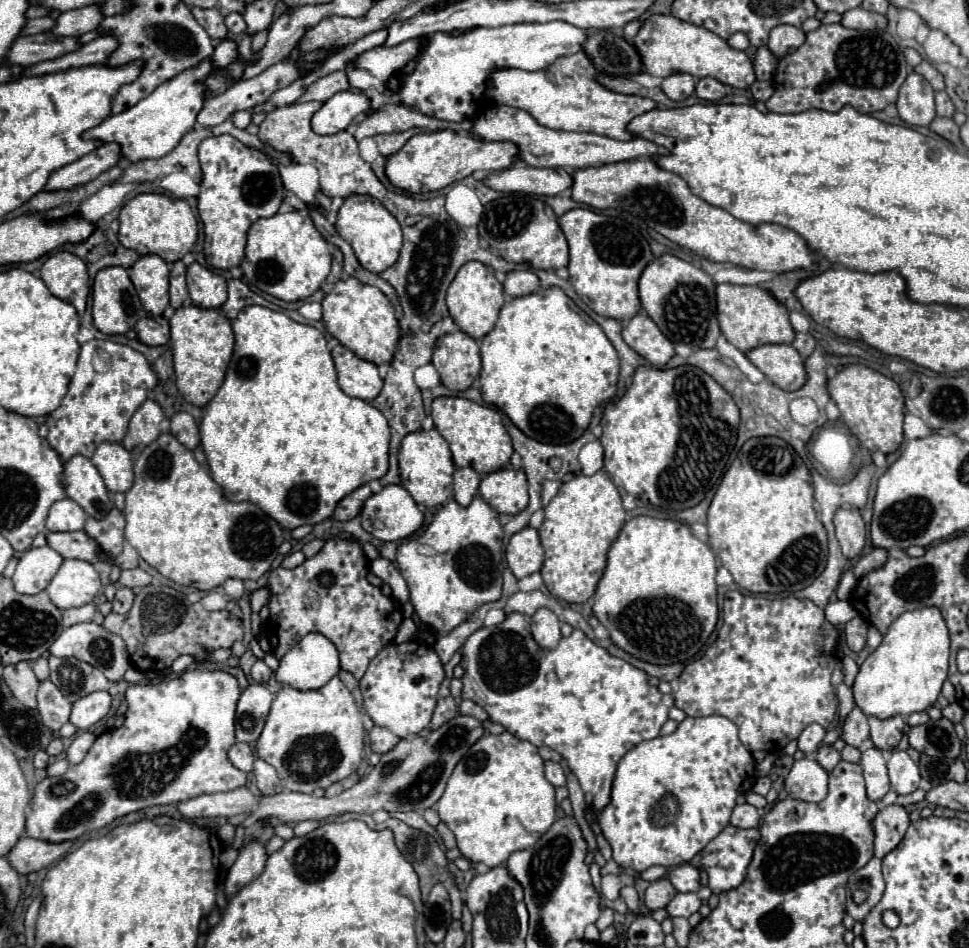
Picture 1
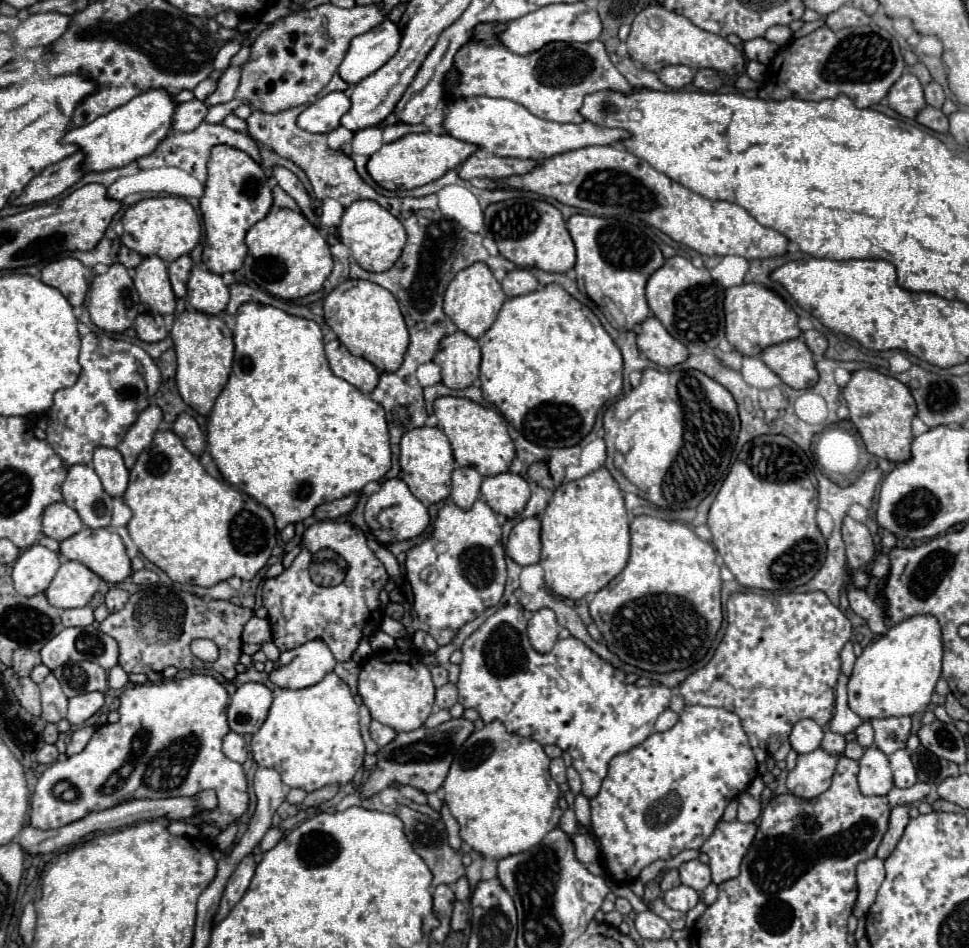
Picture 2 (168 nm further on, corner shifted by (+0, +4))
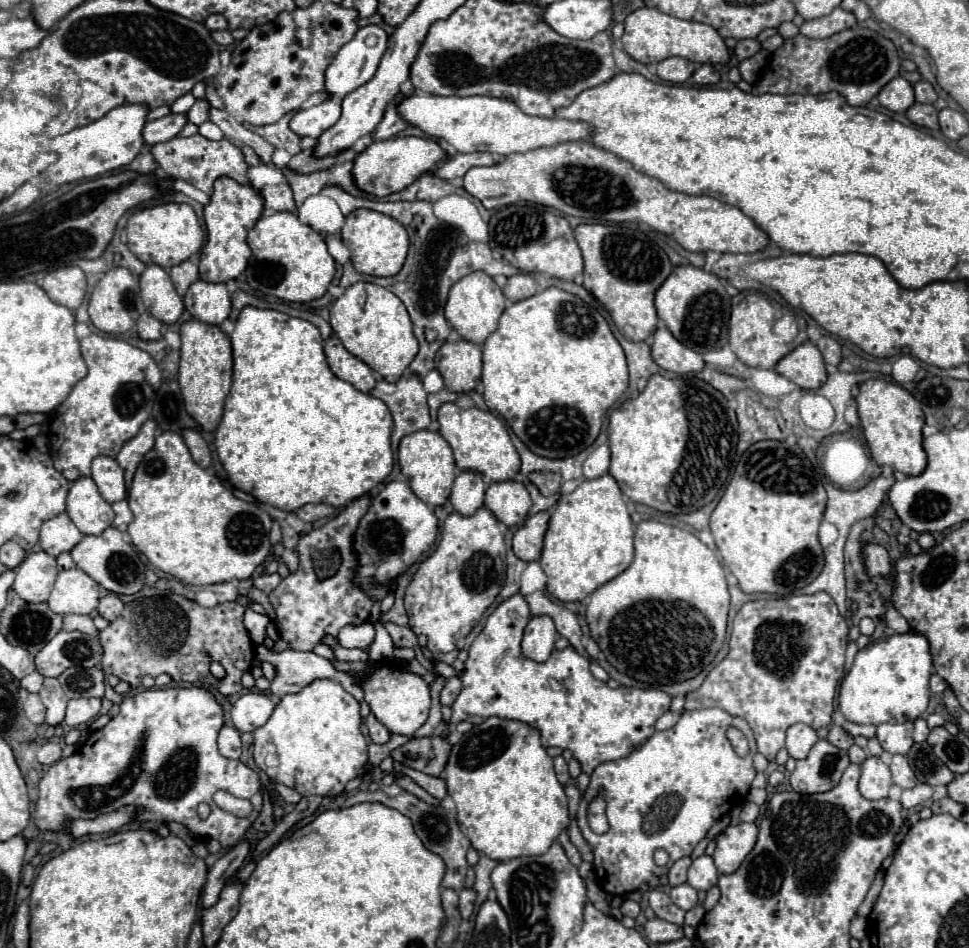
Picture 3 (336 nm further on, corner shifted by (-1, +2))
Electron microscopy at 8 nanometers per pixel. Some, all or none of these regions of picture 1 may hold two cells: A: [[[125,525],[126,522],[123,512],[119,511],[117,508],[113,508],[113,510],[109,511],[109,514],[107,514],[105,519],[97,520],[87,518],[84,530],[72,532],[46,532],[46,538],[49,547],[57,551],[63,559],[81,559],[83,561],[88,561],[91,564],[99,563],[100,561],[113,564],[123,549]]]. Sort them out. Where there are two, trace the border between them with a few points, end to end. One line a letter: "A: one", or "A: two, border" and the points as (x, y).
A: two, border (83, 530), (98, 546), (114, 560)

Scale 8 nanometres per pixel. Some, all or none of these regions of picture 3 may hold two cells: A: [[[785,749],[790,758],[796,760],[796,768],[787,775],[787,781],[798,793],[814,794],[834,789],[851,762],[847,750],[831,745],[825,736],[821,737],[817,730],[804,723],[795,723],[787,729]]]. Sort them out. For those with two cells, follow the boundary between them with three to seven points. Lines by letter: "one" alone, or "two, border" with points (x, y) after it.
A: two, border (820, 736), (805, 757), (796, 760)

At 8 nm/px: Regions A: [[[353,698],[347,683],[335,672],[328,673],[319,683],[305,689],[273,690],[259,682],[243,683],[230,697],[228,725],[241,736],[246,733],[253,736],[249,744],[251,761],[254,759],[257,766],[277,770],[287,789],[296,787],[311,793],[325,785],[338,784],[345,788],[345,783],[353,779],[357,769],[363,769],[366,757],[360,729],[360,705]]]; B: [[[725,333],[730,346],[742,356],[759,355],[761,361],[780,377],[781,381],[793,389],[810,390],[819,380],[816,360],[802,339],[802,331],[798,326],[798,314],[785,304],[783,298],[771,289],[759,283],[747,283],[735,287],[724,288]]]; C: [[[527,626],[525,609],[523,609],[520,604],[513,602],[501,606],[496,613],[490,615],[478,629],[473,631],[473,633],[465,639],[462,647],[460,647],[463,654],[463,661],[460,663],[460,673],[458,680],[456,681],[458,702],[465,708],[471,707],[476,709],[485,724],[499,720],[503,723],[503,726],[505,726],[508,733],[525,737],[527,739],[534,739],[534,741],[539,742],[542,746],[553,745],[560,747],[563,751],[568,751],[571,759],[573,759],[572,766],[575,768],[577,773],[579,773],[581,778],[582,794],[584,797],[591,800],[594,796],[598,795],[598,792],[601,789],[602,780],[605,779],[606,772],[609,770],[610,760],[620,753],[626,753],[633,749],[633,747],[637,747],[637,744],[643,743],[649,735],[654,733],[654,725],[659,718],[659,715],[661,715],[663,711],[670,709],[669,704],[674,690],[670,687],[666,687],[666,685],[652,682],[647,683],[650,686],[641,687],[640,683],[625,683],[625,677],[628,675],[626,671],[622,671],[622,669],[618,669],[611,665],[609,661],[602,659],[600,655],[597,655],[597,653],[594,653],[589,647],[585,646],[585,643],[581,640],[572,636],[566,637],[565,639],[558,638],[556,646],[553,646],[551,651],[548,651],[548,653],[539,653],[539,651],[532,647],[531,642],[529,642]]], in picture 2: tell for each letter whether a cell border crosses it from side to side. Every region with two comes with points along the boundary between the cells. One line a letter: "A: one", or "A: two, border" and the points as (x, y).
A: two, border (274, 690), (267, 714), (259, 728), (252, 735)
B: two, border (800, 337), (769, 344), (758, 354)
C: one

